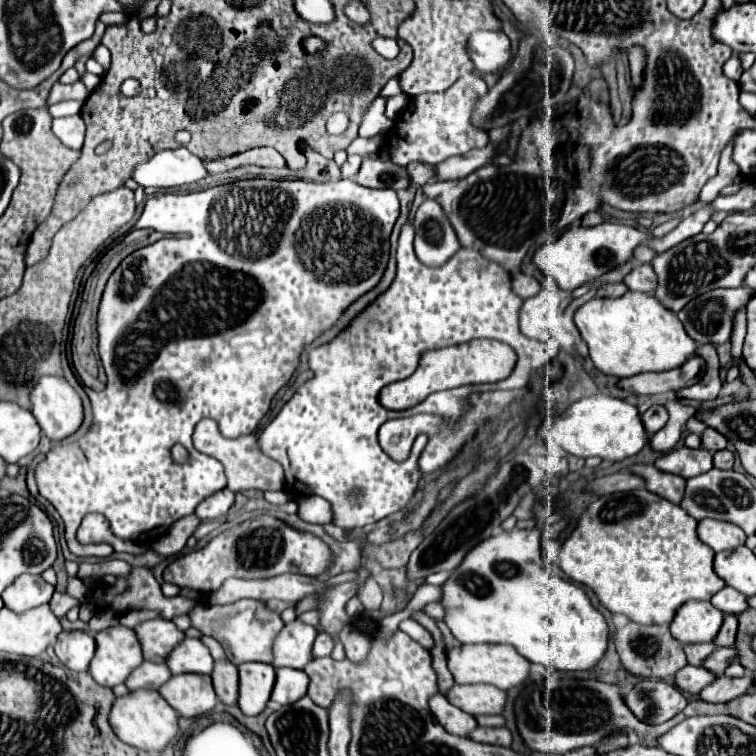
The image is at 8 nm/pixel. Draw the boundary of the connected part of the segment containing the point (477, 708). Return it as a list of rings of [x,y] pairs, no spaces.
[[[452,685],[446,699],[470,715],[502,713],[506,693],[494,685]]]

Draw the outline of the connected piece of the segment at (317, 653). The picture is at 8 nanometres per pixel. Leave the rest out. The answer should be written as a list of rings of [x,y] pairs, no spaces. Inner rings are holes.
[[[318,633],[316,641],[314,641],[312,655],[314,655],[314,657],[326,657],[326,655],[332,653],[332,645],[334,645],[334,643],[332,643],[330,635],[326,635],[326,633]]]

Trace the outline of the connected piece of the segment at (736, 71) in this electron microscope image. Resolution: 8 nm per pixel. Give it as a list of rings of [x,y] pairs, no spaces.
[[[732,55],[726,63],[724,63],[724,75],[732,81],[738,81],[742,75],[742,67],[740,67],[740,59],[736,55]]]

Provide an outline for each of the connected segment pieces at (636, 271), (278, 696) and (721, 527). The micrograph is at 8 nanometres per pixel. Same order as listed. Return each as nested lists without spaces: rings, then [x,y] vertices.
[[[642,263],[642,265],[636,265],[626,277],[624,277],[624,283],[630,291],[644,291],[644,293],[654,293],[654,287],[658,285],[656,281],[656,275],[654,275],[654,269],[650,263]]]
[[[276,669],[276,685],[272,691],[272,701],[280,705],[290,705],[302,699],[308,691],[308,675],[298,669]]]
[[[702,519],[698,523],[698,537],[714,551],[734,549],[746,541],[746,533],[738,525],[716,519]]]

